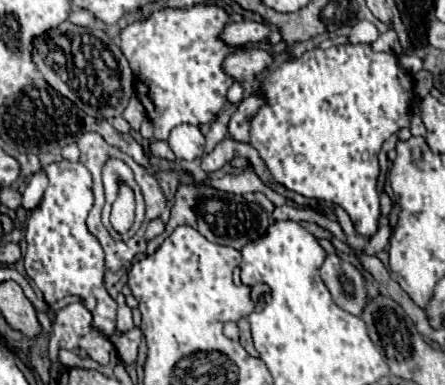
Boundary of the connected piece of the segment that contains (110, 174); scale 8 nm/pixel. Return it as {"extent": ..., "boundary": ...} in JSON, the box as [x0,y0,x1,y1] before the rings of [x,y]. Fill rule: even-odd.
{"extent":[103,158,145,240],"boundary":[[[113,158],[113,160],[107,160],[105,166],[103,166],[103,184],[105,184],[105,198],[107,198],[105,208],[103,208],[103,224],[105,224],[105,228],[109,230],[109,234],[111,234],[115,240],[127,240],[127,238],[131,238],[131,236],[139,230],[139,226],[141,226],[141,222],[143,222],[143,216],[145,216],[145,200],[143,200],[143,192],[141,192],[139,184],[135,182],[131,168],[129,168],[123,160],[115,160],[115,158]],[[119,180],[127,182],[127,184],[133,188],[133,192],[135,192],[135,200],[137,200],[135,222],[133,222],[131,230],[125,232],[125,234],[115,232],[115,230],[111,228],[111,224],[109,224],[111,204],[113,204],[115,198],[117,198],[117,184],[119,184]]]}

